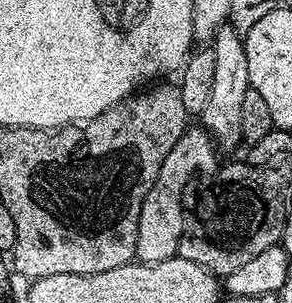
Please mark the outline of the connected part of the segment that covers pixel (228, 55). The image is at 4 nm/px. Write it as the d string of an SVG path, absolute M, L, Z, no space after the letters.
M223 25L212 41L212 50L216 57L216 70L212 80L212 97L208 97L208 105L204 105L200 123L221 150L223 147L226 151L234 151L242 143L240 112L243 107L244 93L248 93L250 88L246 45L243 36L237 29Z

